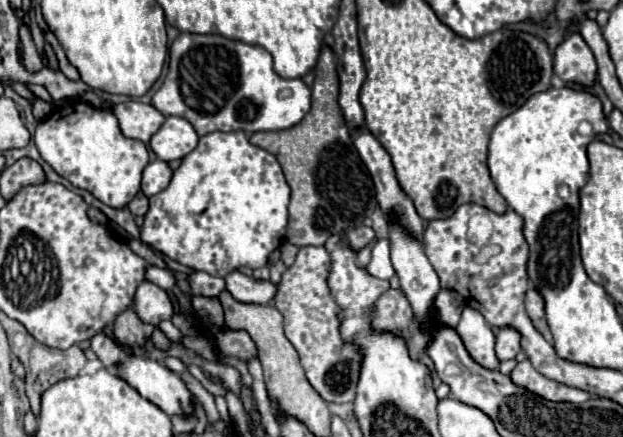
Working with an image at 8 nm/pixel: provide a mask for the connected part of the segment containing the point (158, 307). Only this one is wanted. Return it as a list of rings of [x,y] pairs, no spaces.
[[[143,280],[135,292],[133,310],[145,324],[157,326],[159,322],[171,318],[173,304],[171,304],[171,300],[163,288]]]

